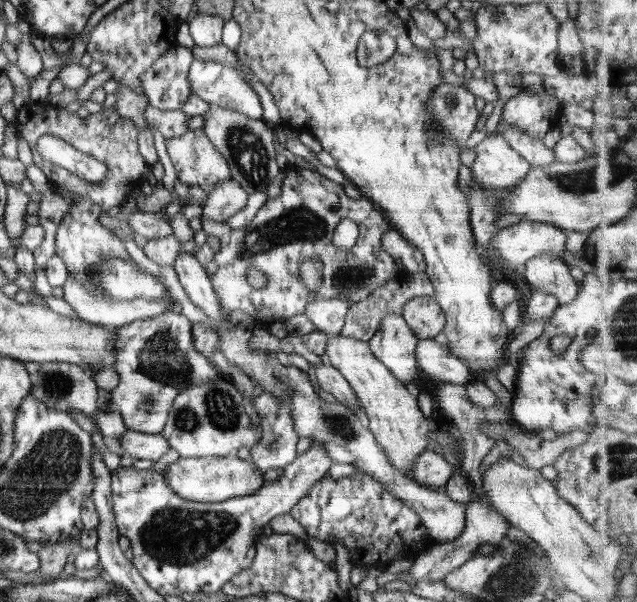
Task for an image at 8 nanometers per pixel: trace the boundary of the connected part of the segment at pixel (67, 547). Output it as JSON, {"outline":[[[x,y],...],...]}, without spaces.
{"outline":[[[72,538],[66,540],[64,544],[41,543],[37,553],[40,561],[39,576],[45,576],[46,581],[50,582],[63,574],[68,555],[75,553],[79,549],[78,539]]]}

